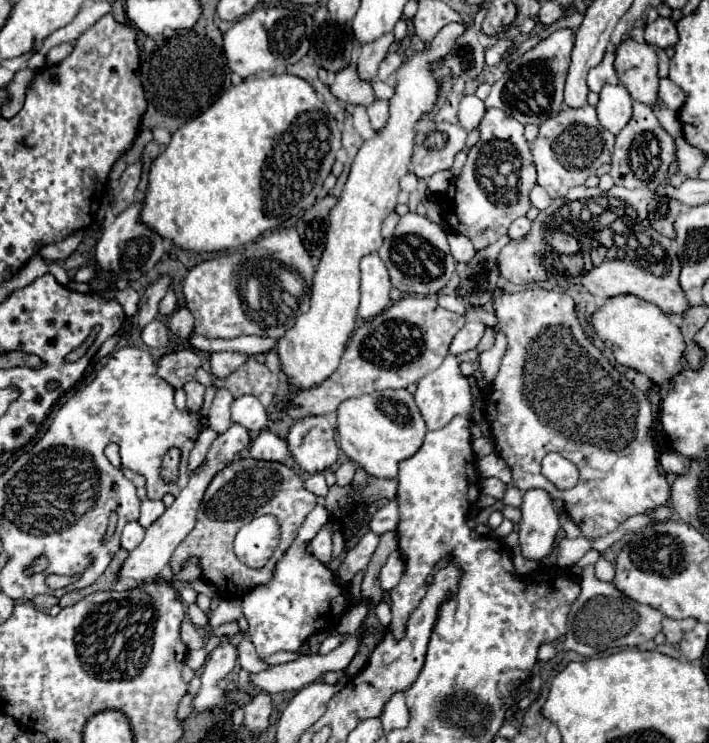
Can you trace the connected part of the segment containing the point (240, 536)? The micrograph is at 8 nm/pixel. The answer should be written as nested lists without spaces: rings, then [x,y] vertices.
[[[265,514],[241,526],[235,536],[235,554],[249,568],[263,568],[279,544],[279,522],[275,516]]]

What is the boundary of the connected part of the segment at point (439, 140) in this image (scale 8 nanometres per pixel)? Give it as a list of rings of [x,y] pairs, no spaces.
[[[435,122],[433,130],[419,132],[415,140],[413,172],[425,180],[435,172],[449,170],[455,156],[465,148],[467,132],[459,124]]]

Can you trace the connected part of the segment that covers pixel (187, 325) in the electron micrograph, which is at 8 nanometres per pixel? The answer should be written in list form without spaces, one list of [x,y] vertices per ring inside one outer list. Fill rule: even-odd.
[[[185,306],[177,308],[177,310],[171,314],[171,318],[169,318],[169,330],[171,330],[177,338],[187,340],[187,338],[191,336],[191,332],[193,332],[193,314],[191,314],[191,310],[185,308]]]

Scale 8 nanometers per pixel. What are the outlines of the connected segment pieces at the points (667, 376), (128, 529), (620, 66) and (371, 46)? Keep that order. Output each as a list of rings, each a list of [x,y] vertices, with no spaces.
[[[633,294],[611,296],[591,314],[591,324],[605,346],[613,350],[613,356],[621,366],[647,374],[655,384],[669,382],[681,370],[685,352],[683,334],[655,304]]]
[[[129,522],[129,524],[125,524],[123,534],[121,534],[121,548],[125,548],[127,552],[135,550],[135,548],[141,544],[143,536],[145,536],[145,528],[143,528],[139,522]]]
[[[625,38],[615,46],[615,72],[633,100],[639,100],[647,106],[659,104],[657,54],[653,46],[649,46],[647,42],[639,44],[633,38]]]
[[[385,34],[383,38],[361,46],[361,54],[359,54],[359,60],[357,60],[357,76],[359,76],[359,80],[365,80],[365,82],[375,80],[379,62],[385,58],[391,44],[393,44],[393,34]]]

